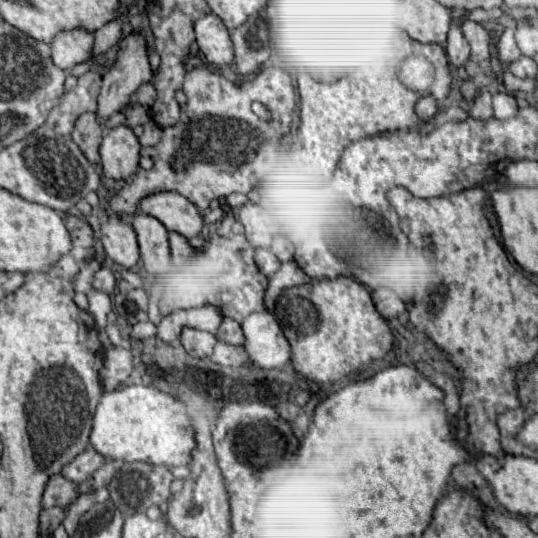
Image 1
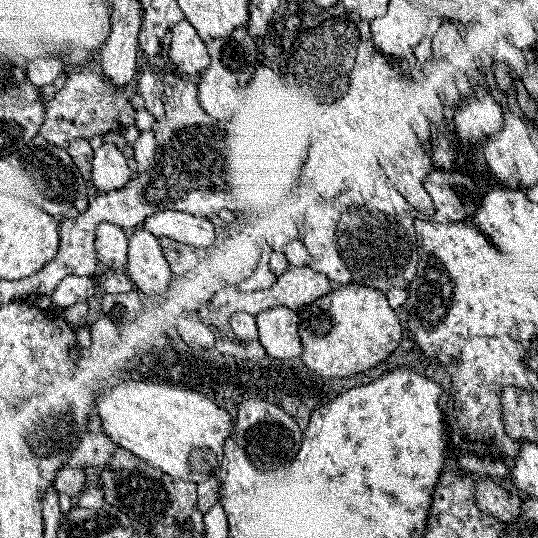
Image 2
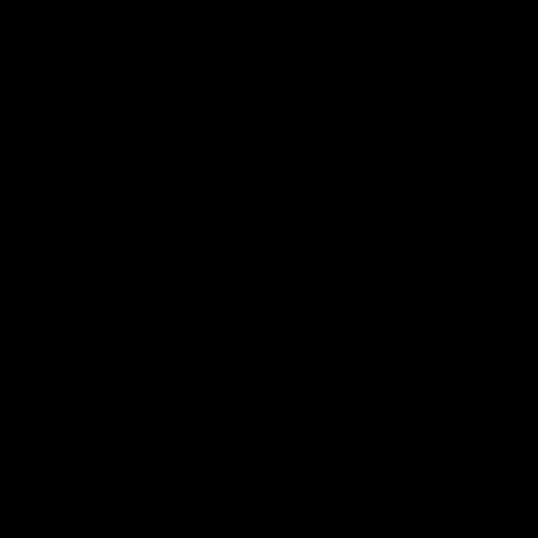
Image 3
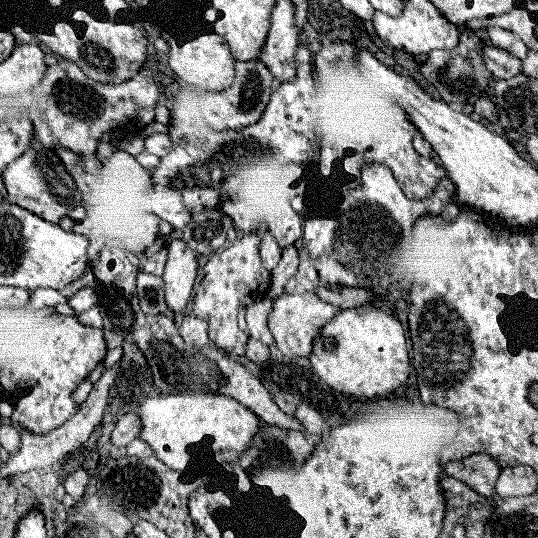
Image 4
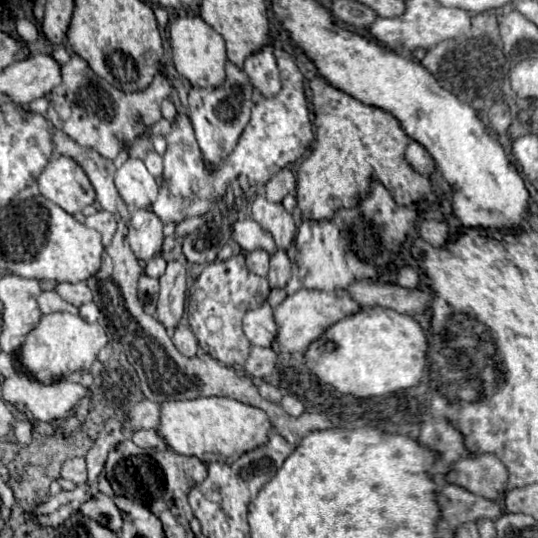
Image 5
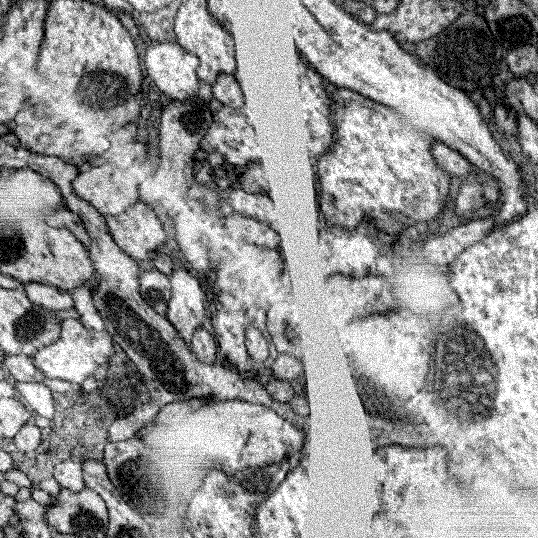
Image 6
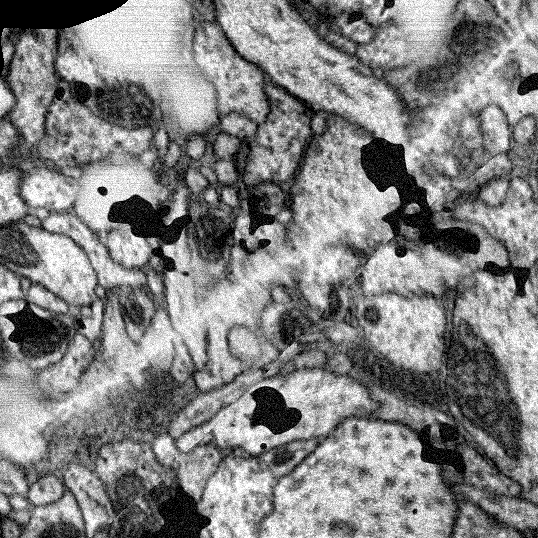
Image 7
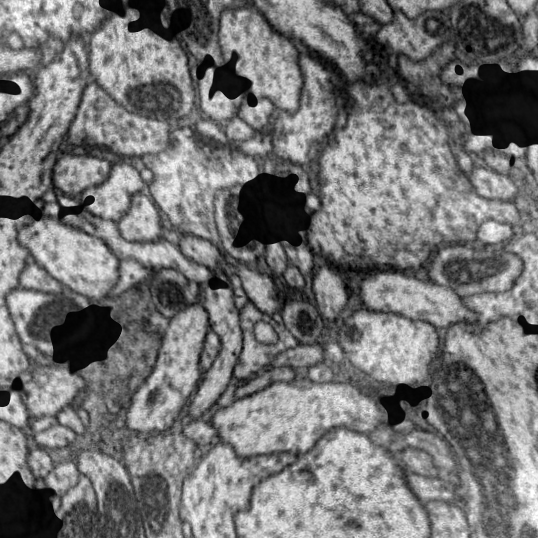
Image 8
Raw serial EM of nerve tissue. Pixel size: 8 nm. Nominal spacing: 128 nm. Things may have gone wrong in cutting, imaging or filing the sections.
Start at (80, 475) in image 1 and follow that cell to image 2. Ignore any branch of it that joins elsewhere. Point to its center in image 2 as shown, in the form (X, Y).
(94, 449)

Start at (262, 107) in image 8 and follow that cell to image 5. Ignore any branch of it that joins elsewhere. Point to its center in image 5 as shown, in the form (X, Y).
(262, 69)

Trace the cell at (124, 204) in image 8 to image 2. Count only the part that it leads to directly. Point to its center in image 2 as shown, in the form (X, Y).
(110, 173)

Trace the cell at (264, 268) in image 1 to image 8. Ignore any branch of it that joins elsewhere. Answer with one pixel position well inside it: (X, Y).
(277, 260)

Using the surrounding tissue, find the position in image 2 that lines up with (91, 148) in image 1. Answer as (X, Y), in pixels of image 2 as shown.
(83, 156)

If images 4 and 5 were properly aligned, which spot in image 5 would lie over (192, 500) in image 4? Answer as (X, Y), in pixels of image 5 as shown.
(191, 493)

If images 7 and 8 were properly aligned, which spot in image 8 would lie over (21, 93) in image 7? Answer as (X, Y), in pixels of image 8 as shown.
(51, 86)

